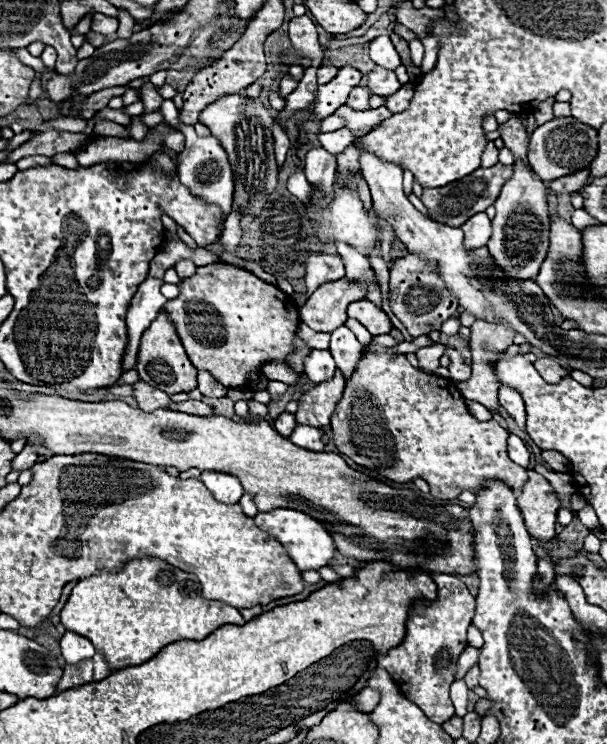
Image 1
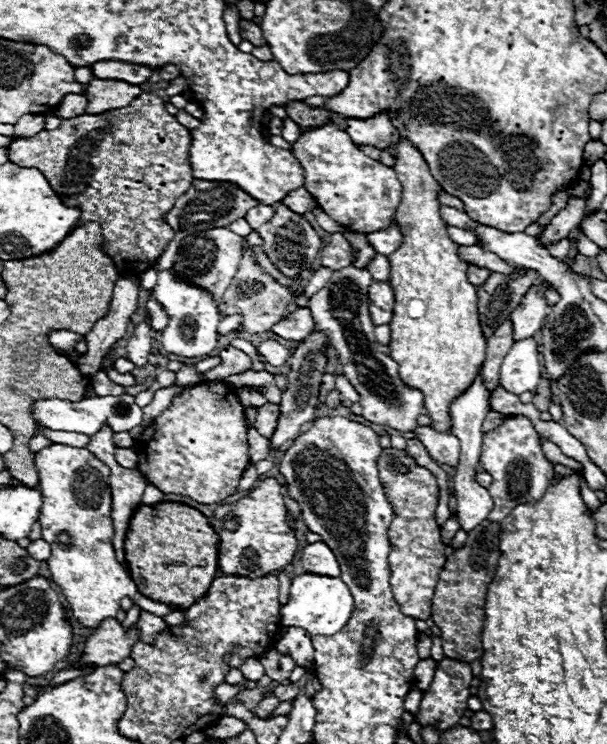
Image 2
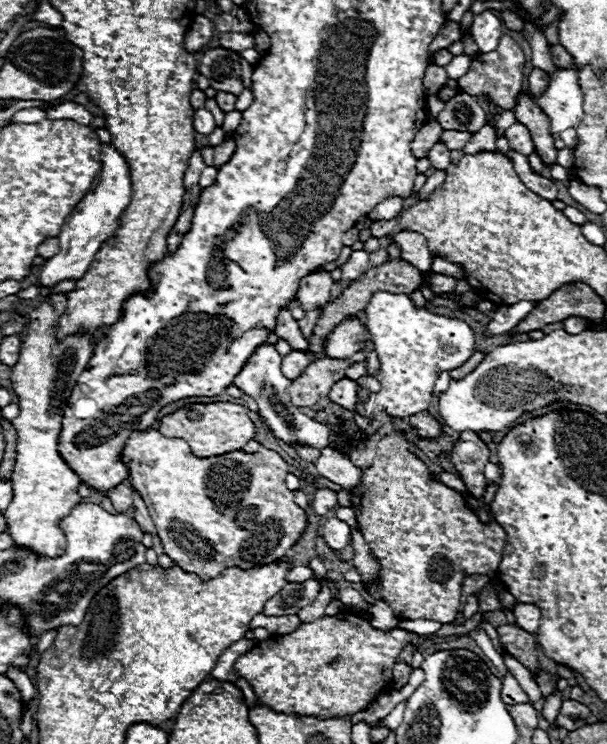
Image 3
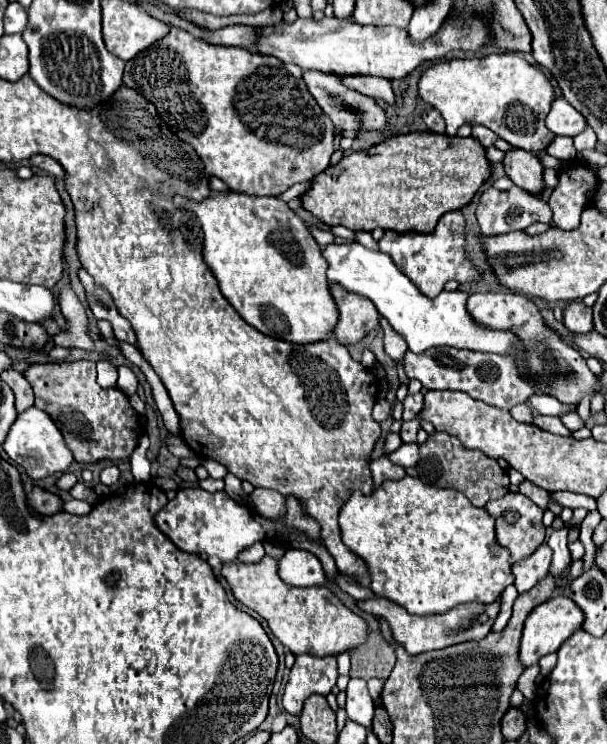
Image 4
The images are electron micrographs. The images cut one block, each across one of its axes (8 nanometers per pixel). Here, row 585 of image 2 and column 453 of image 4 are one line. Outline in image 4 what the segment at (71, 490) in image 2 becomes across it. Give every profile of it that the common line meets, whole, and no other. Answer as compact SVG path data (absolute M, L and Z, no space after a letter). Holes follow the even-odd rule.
M514 52L488 54L484 58L452 58L434 64L422 72L418 94L442 114L448 136L454 136L462 124L482 124L524 150L544 150L554 140L554 134L544 126L554 88L536 66Z

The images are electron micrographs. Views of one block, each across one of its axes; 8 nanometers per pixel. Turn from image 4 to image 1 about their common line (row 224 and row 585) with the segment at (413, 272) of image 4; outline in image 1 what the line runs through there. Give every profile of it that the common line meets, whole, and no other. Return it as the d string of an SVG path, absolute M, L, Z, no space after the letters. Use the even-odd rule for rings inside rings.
M430 572L430 576L438 586L436 600L412 602L404 640L398 646L390 648L386 654L380 654L378 666L390 672L402 694L414 702L432 722L442 724L454 716L454 706L448 690L454 680L458 656L468 646L466 630L472 624L476 602L456 576L444 572Z

